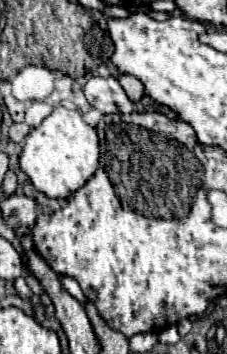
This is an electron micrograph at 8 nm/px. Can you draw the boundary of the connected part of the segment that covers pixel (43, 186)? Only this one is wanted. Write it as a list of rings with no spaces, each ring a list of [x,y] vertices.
[[[56,106],[54,112],[26,136],[26,144],[20,154],[20,170],[38,192],[60,200],[86,184],[98,168],[98,158],[100,152],[96,130],[82,120],[82,114],[76,108]]]

